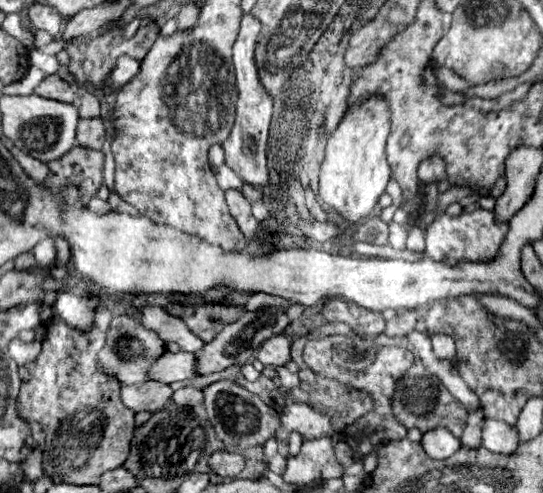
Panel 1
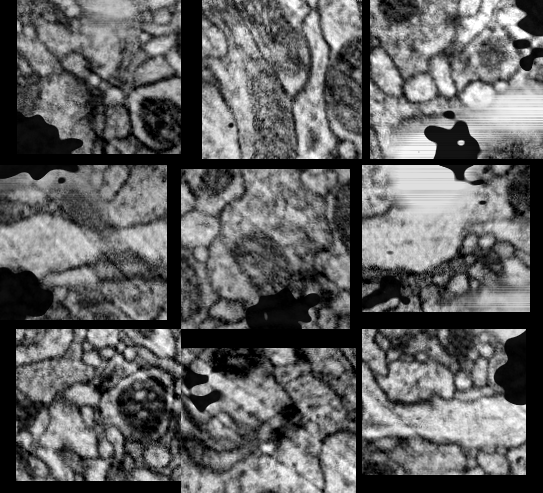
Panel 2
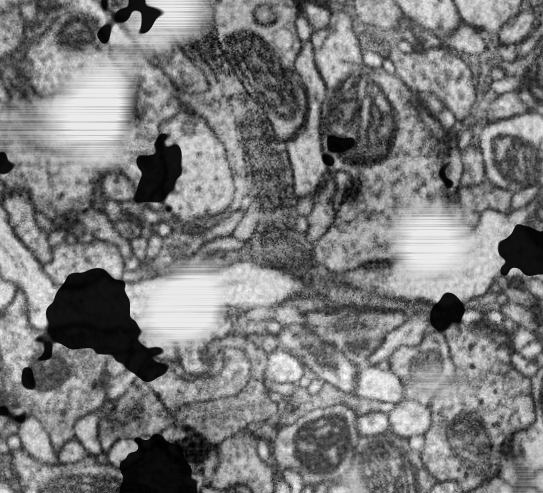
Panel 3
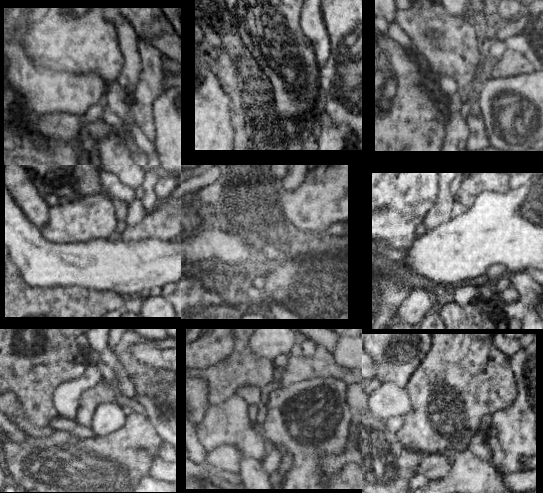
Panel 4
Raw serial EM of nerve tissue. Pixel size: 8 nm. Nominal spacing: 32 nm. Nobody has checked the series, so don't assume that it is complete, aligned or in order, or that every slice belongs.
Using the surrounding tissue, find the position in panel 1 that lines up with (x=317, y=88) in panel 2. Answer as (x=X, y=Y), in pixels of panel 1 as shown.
(x=245, y=90)

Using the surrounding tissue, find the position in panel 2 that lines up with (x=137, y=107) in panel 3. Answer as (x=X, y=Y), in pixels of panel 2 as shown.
(x=298, y=421)

